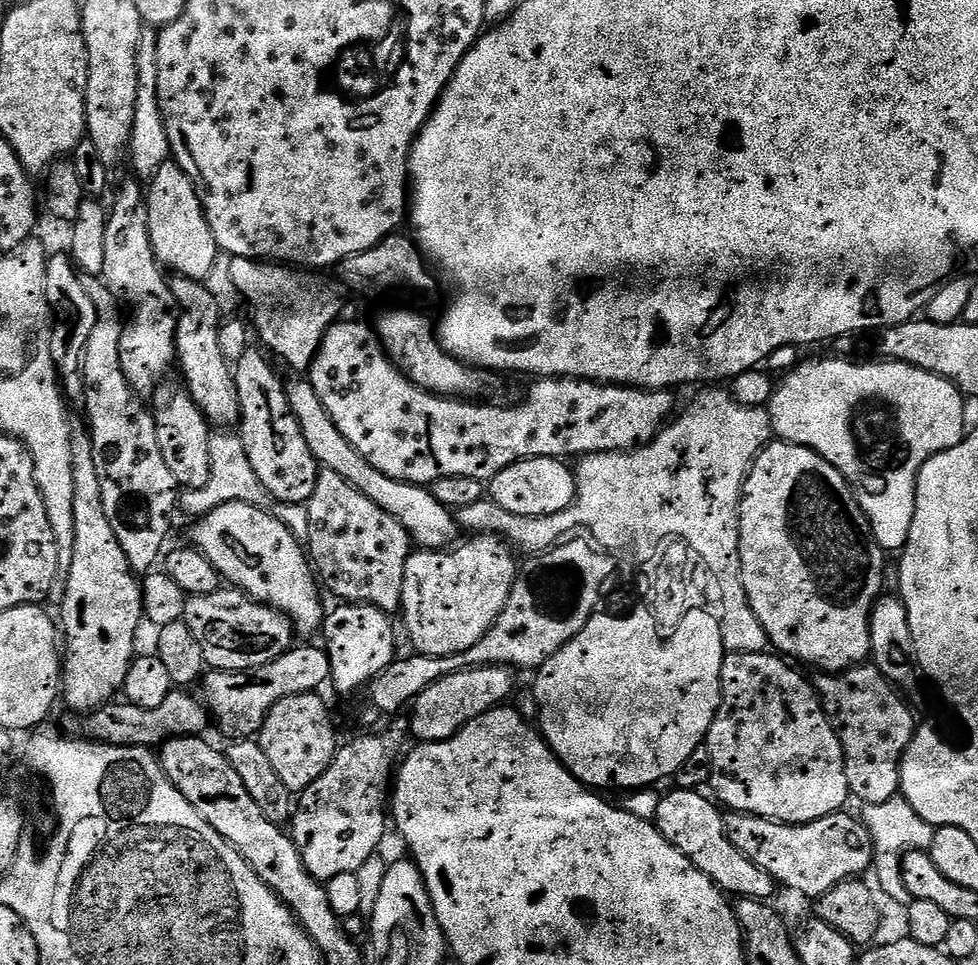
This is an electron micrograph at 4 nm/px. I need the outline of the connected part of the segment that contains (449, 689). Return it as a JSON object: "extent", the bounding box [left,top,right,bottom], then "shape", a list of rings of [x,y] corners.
{"extent":[411,666,513,742],"shape":[[[477,666],[464,672],[455,672],[431,684],[416,697],[411,705],[412,732],[420,742],[448,740],[456,736],[474,718],[486,714],[492,708],[501,707],[512,690],[513,669],[507,666]]]}

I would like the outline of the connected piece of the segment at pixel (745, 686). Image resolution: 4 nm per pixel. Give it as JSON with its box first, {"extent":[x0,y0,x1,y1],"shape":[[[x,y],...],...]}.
{"extent":[706,651,850,824],"shape":[[[771,651],[755,652],[754,654],[729,652],[725,655],[722,662],[722,674],[720,675],[720,708],[716,711],[716,717],[710,726],[706,741],[710,762],[712,763],[710,789],[712,788],[713,792],[711,792],[711,795],[725,809],[734,812],[749,812],[767,820],[776,820],[779,824],[809,824],[818,818],[826,818],[830,814],[841,811],[845,807],[844,803],[850,800],[850,793],[846,782],[844,755],[842,754],[840,739],[836,737],[836,732],[832,729],[832,723],[828,721],[828,716],[824,713],[823,703],[820,697],[816,695],[815,687],[802,673],[795,672],[791,666],[793,667],[787,659],[781,658]]]}

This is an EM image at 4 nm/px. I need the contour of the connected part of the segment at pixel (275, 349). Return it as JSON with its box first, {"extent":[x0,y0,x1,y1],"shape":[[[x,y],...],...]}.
{"extent":[230,256,342,374],"shape":[[[233,256],[230,262],[230,277],[243,296],[243,303],[252,307],[251,323],[255,335],[256,332],[260,335],[261,342],[265,344],[263,347],[277,361],[280,359],[286,367],[293,368],[296,374],[304,374],[311,369],[312,359],[318,354],[328,329],[342,316],[337,285],[332,285],[320,276],[323,275],[312,270],[301,270],[296,266],[275,262],[247,260],[241,256]]]}

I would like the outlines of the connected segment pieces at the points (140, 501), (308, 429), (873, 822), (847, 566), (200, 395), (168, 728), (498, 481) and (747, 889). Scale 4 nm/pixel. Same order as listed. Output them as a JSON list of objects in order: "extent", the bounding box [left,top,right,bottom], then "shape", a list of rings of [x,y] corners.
[{"extent":[80,275,182,574],"shape":[[[81,275],[80,281],[96,311],[94,330],[86,346],[82,402],[88,406],[86,423],[92,433],[98,482],[102,482],[102,506],[106,506],[106,518],[114,526],[118,542],[122,542],[132,571],[144,574],[157,567],[165,551],[164,543],[182,504],[182,489],[170,466],[166,466],[166,458],[162,458],[155,415],[150,408],[148,412],[144,405],[147,403],[126,382],[126,374],[122,374],[120,347],[126,320],[120,303],[110,294],[103,279]]]},{"extent":[286,378,458,549],"shape":[[[300,378],[292,379],[296,380],[289,379],[286,384],[290,410],[298,418],[298,426],[302,426],[302,438],[306,438],[306,446],[310,446],[310,454],[314,454],[316,463],[321,469],[334,470],[334,474],[338,474],[338,478],[346,478],[346,482],[350,482],[354,490],[366,494],[370,502],[382,506],[386,514],[393,516],[407,530],[417,549],[451,549],[457,543],[456,535],[458,535],[455,515],[442,507],[438,498],[434,498],[434,494],[427,487],[392,480],[386,474],[382,474],[382,470],[374,470],[374,466],[370,466],[370,462],[366,462],[366,458],[362,458],[362,454],[358,454],[358,450],[354,450],[354,446],[346,442],[342,430],[334,426],[334,418],[330,418],[326,406],[322,406],[322,398],[314,394],[314,386],[305,381],[303,384],[300,381],[303,379]]]},{"extent":[862,794,936,906],"shape":[[[898,794],[894,798],[886,798],[886,802],[863,805],[862,823],[872,839],[872,866],[871,871],[876,872],[874,884],[881,893],[885,892],[890,899],[901,906],[909,903],[910,897],[906,890],[906,882],[902,882],[901,864],[907,852],[923,852],[934,842],[936,828],[923,820],[910,806],[910,802],[903,794]]]},{"extent":[740,442,886,674],"shape":[[[772,442],[767,448],[760,451],[760,456],[754,463],[752,469],[749,470],[747,478],[744,480],[744,494],[740,497],[740,577],[744,583],[746,590],[746,598],[750,602],[750,606],[754,610],[754,614],[758,618],[758,622],[762,622],[762,630],[766,630],[768,635],[768,643],[781,657],[791,658],[793,661],[801,660],[804,664],[813,664],[814,667],[820,668],[821,673],[831,674],[833,672],[844,672],[847,668],[854,668],[858,664],[863,664],[870,656],[870,618],[872,617],[872,607],[880,599],[885,591],[884,569],[886,567],[886,553],[880,544],[874,538],[872,533],[872,524],[868,520],[868,516],[862,510],[862,506],[856,501],[856,493],[852,491],[852,485],[848,483],[848,479],[843,476],[834,466],[830,466],[830,462],[826,462],[816,452],[803,448],[801,444],[790,444],[787,442]]]},{"extent":[170,276,240,430],"shape":[[[176,276],[171,279],[170,286],[178,309],[176,354],[178,368],[184,371],[184,380],[188,383],[186,391],[200,407],[209,425],[220,430],[231,429],[240,423],[240,403],[233,365],[222,354],[220,345],[224,315],[205,283]]]},{"extent":[83,690,210,750],"shape":[[[173,690],[166,702],[162,702],[162,706],[157,708],[143,708],[127,702],[106,703],[83,717],[83,735],[97,745],[113,744],[119,748],[152,750],[167,740],[207,733],[208,724],[210,728],[210,713],[199,695],[191,696],[188,692],[191,691]]]},{"extent":[487,456,576,518],"shape":[[[554,456],[514,462],[487,481],[487,495],[495,504],[502,506],[502,510],[510,510],[510,514],[537,518],[558,514],[576,500],[575,471],[564,464],[567,463],[563,459]]]},{"extent":[654,788,778,901],"shape":[[[676,788],[671,791],[665,791],[661,795],[654,821],[662,838],[666,838],[674,850],[686,854],[692,865],[702,870],[702,874],[710,877],[721,892],[729,897],[771,901],[771,896],[778,891],[776,880],[770,878],[766,870],[754,866],[754,862],[750,862],[750,858],[746,858],[746,854],[741,854],[734,842],[730,842],[724,825],[724,812],[707,795],[704,797],[703,791],[691,788]]]}]

